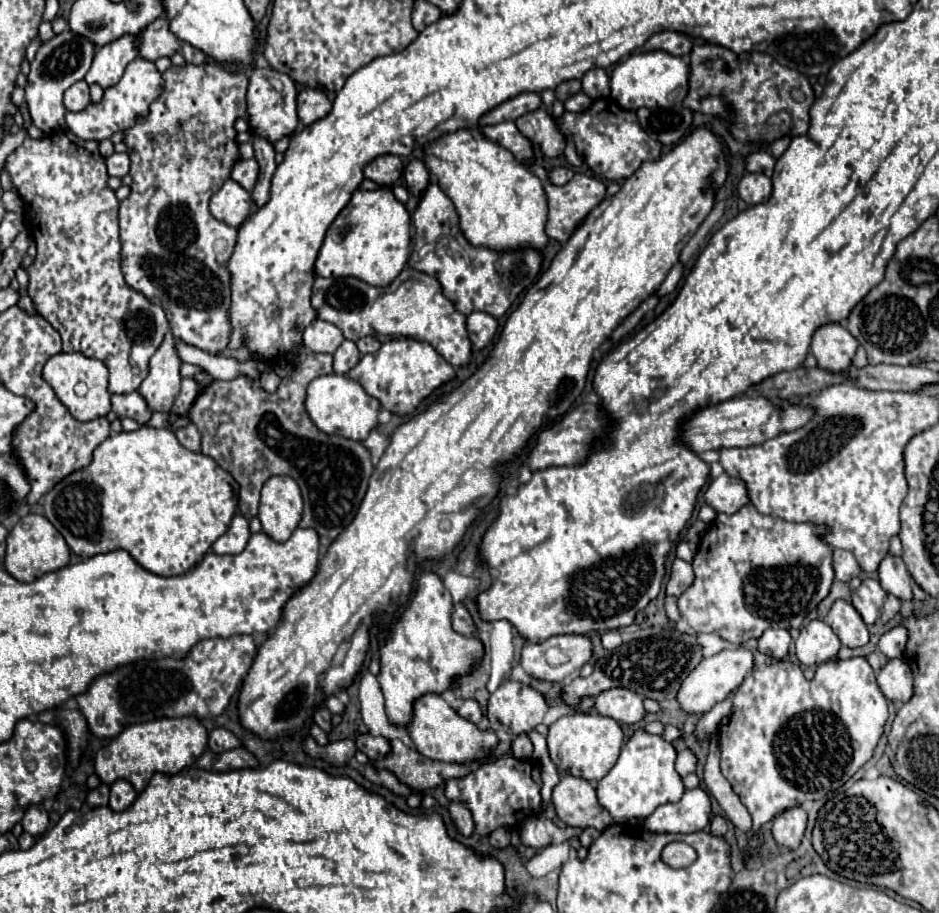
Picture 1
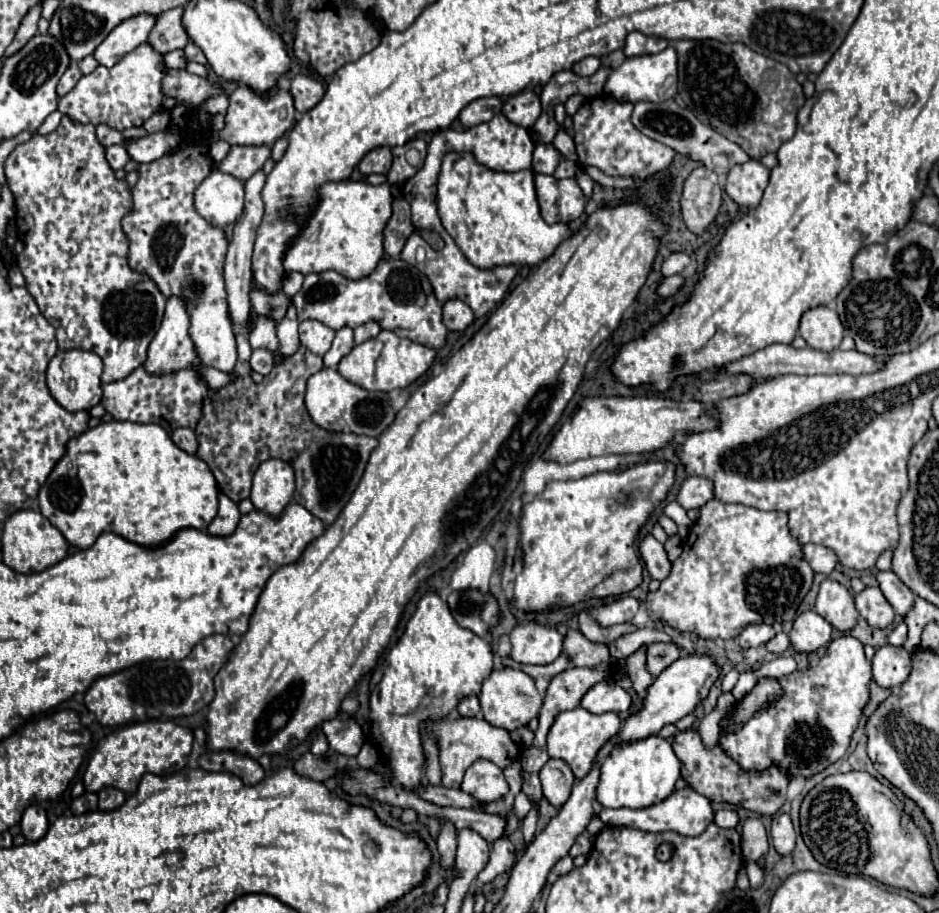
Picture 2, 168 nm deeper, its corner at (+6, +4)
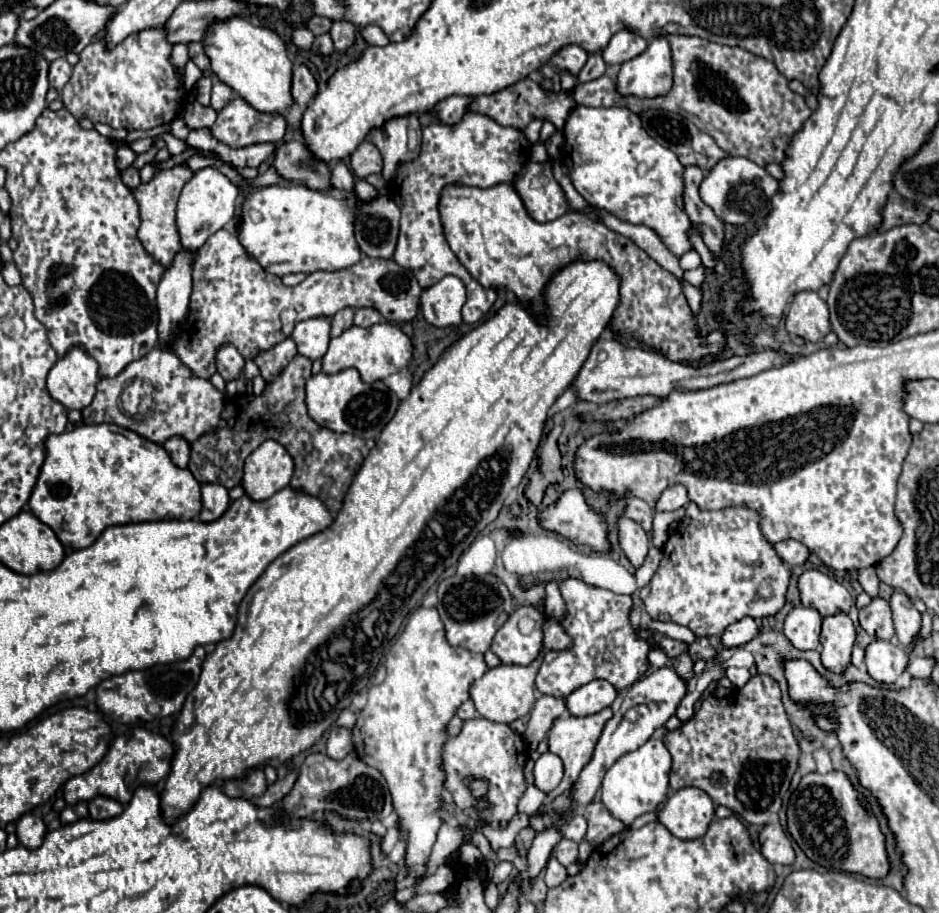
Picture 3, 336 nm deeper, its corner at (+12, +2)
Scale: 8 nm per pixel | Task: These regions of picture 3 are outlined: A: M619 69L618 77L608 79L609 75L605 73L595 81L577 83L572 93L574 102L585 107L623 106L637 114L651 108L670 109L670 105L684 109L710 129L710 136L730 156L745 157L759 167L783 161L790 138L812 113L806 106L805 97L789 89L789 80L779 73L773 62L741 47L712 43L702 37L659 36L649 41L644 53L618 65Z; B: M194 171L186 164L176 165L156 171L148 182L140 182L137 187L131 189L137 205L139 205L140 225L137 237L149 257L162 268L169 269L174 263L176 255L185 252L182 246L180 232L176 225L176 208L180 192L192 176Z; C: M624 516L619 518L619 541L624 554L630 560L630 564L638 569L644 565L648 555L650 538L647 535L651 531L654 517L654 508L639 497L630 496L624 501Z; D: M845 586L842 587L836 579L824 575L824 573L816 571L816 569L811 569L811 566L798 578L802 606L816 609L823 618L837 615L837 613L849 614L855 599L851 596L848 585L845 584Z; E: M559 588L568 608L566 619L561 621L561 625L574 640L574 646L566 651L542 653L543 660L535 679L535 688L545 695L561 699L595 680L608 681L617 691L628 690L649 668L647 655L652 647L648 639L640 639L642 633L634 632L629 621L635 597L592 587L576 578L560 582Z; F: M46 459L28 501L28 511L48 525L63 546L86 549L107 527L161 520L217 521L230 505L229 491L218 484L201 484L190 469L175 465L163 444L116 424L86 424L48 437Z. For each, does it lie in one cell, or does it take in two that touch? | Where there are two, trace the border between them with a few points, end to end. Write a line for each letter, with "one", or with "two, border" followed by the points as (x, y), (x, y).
A: two, border (665, 36), (672, 60), (672, 83), (665, 95), (650, 99), (618, 95), (614, 77)
B: one
C: two, border (624, 516), (637, 522), (647, 532)
D: one
E: one
F: two, border (201, 484), (201, 502), (199, 519)

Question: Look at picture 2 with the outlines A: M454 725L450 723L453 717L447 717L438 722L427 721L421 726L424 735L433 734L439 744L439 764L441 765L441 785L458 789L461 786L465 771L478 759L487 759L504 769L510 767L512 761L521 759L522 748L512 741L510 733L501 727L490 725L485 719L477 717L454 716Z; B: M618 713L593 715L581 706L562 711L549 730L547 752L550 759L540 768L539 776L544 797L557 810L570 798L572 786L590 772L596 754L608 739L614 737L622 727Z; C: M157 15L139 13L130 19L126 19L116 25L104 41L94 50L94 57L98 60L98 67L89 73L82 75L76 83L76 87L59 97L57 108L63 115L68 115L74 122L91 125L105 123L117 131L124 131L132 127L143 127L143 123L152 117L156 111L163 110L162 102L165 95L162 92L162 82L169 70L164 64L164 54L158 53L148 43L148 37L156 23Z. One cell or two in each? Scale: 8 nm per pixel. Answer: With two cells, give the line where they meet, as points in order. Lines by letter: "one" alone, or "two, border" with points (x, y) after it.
A: one
B: two, border (550, 758), (561, 758), (567, 764), (576, 780)
C: two, border (147, 42), (138, 44), (111, 66), (99, 65)

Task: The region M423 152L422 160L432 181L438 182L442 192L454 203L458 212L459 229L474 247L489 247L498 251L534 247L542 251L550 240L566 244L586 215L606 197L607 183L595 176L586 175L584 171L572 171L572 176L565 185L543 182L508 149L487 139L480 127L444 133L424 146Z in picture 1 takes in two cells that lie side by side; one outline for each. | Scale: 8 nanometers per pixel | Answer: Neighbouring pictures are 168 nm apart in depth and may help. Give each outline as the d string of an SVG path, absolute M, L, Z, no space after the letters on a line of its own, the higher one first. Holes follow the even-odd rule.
M477 127L444 133L424 146L423 152L422 160L432 181L438 182L442 192L454 203L458 212L459 229L472 246L489 247L498 251L517 247L534 247L542 251L545 248L550 238L545 232L547 197L543 181L533 175L508 149L487 139L483 130Z
M572 171L572 176L565 185L556 186L550 182L543 182L543 188L547 197L545 201L547 204L546 236L550 240L566 244L572 232L584 221L586 215L606 197L607 183L595 176L586 175L584 171Z

